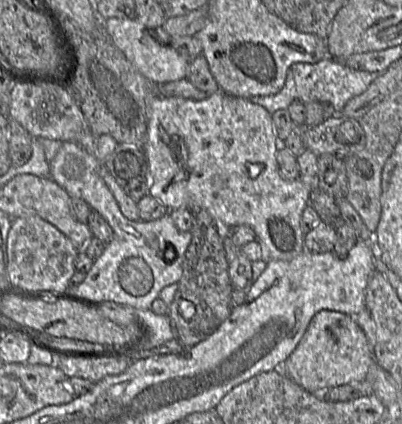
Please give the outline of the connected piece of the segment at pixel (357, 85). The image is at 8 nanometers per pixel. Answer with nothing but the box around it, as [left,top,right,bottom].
[248,56,379,114]

